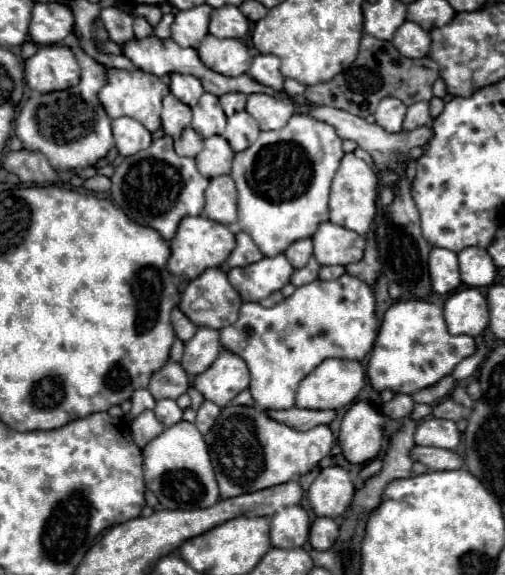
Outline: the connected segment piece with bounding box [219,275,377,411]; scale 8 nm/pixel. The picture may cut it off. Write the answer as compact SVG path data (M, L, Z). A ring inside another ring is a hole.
M341 275L335 281L313 281L309 285L297 287L295 293L275 307L263 307L259 303L243 303L239 319L235 325L229 325L219 331L221 345L229 347L235 355L245 359L251 371L249 391L255 399L255 405L261 411L289 409L295 405L297 385L307 377L321 361L325 359L353 359L363 361L363 357L373 349L373 339L377 337L377 317L375 317L375 295L373 289L351 275Z

